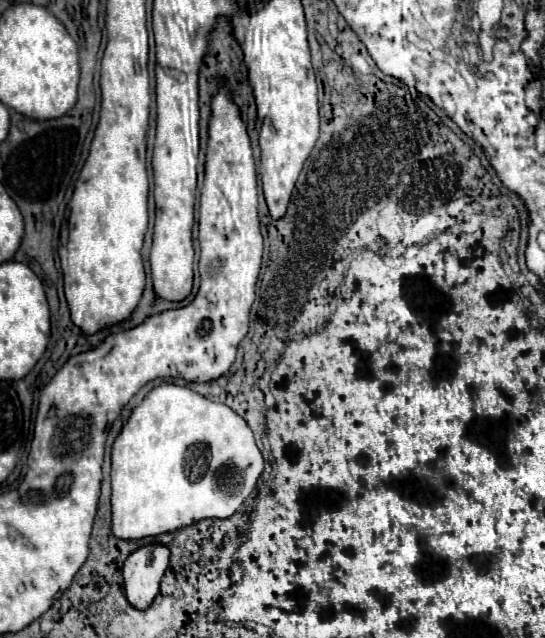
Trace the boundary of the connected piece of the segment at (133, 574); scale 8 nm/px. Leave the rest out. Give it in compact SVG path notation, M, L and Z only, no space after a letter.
M148 546L136 550L124 562L124 594L134 608L144 610L154 602L168 568L168 556L166 546Z

